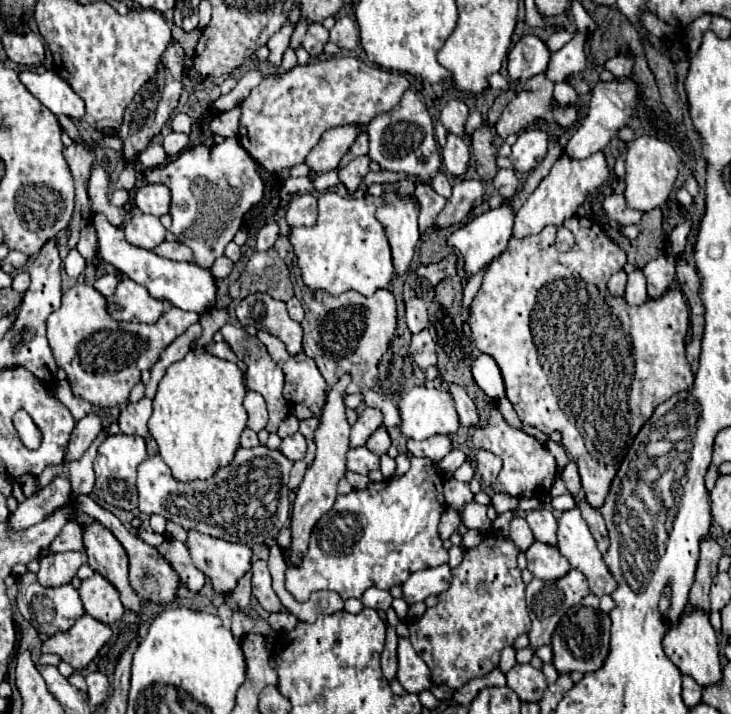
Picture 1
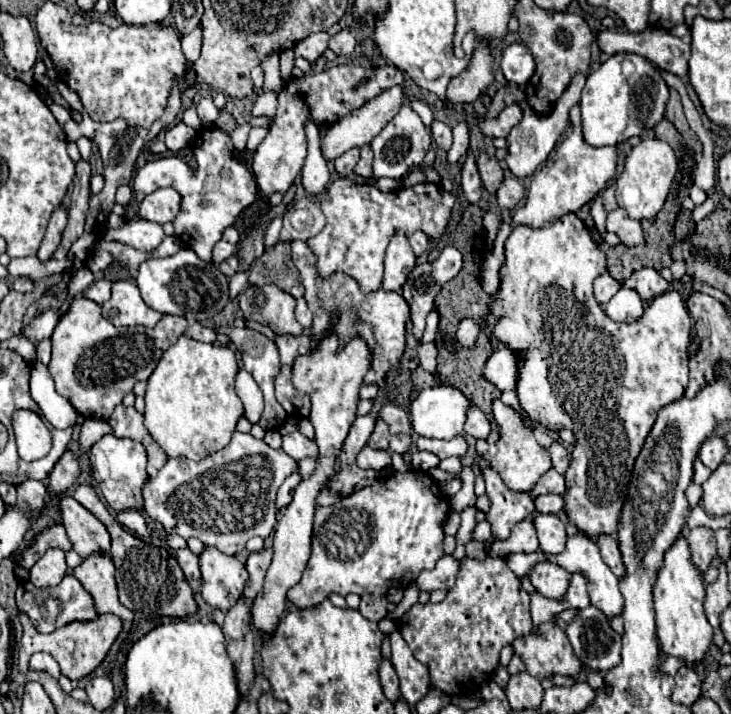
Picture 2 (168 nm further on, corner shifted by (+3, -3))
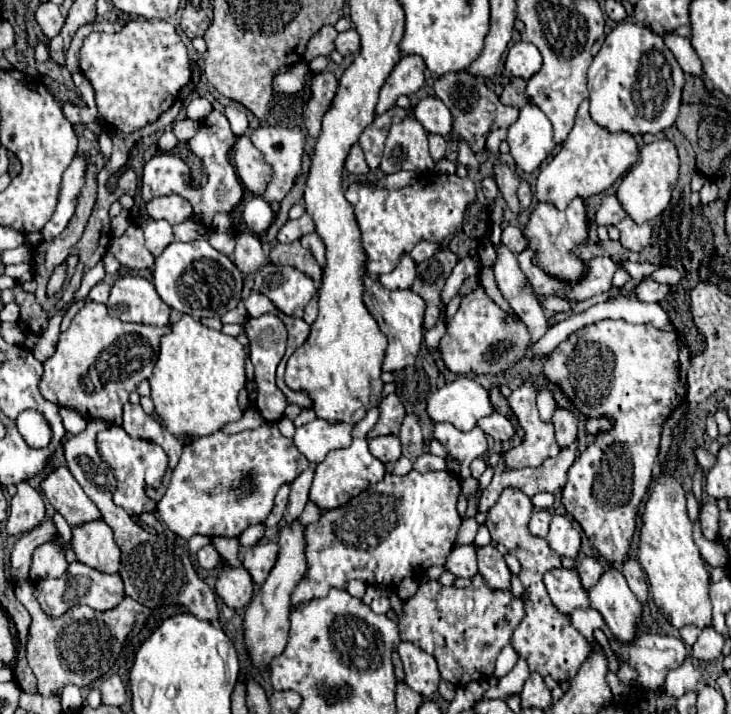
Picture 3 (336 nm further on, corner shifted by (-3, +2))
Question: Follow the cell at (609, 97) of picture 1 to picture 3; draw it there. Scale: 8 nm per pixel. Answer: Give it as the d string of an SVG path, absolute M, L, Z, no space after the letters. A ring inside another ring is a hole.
M621 23L619 27L615 27L607 35L597 57L593 59L587 77L589 77L587 89L589 89L589 101L591 101L591 117L595 123L599 123L599 127L611 133L627 131L631 135L637 135L637 133L657 135L667 127L671 127L677 119L679 105L681 105L681 89L685 83L683 71L677 65L671 51L663 45L663 39L647 27L641 27L635 23Z

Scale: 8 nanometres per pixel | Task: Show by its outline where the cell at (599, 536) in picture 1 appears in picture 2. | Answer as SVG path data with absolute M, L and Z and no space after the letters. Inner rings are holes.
M599 536L597 546L601 550L605 564L611 568L611 572L619 578L625 576L625 566L623 566L623 560L621 560L621 550L619 550L617 540L613 536Z

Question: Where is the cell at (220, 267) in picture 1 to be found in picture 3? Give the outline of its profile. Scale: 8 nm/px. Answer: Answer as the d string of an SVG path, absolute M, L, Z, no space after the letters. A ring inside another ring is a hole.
M239 233L231 261L239 271L255 273L265 263L265 253L259 239L251 233Z

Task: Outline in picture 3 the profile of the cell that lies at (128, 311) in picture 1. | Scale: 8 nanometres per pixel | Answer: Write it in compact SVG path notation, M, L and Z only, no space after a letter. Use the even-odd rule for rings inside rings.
M125 275L115 281L107 301L109 315L121 321L147 323L147 325L167 325L171 307L165 305L153 283L143 277Z

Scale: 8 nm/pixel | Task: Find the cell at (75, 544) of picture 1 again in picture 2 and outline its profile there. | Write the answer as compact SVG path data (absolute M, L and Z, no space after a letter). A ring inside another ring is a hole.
M53 524L53 526L45 528L43 532L39 532L37 538L35 538L35 542L33 542L29 548L25 548L23 560L19 562L19 566L25 568L25 570L31 570L31 566L33 566L49 548L61 548L61 550L65 550L65 552L73 548L73 544L71 544L71 540L67 538L67 532L65 532L65 528L63 528L61 524Z

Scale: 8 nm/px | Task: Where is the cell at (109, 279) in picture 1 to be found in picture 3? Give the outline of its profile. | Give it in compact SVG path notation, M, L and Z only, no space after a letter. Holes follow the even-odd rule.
M101 281L101 283L97 283L97 285L91 289L89 299L95 301L95 303L107 303L107 299L109 299L109 291L111 291L111 287L109 287L105 281Z

